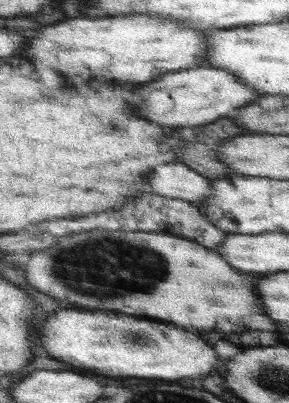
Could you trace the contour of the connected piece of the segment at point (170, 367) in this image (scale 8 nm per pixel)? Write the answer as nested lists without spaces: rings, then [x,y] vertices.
[[[59,311],[41,325],[39,339],[55,360],[109,377],[203,379],[211,374],[223,374],[228,363],[205,339],[185,331],[182,326],[101,311]]]

